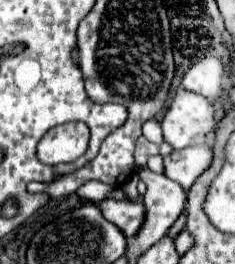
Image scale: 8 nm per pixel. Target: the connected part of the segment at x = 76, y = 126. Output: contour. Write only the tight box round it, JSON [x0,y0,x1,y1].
[36,123,90,165]

